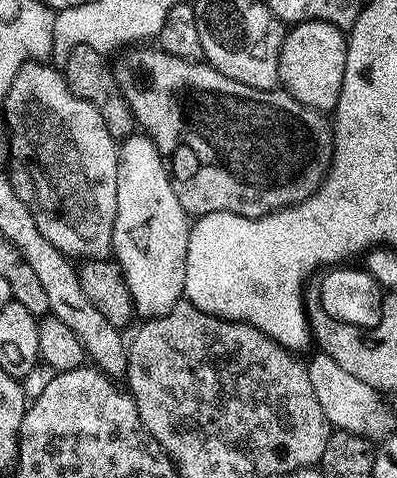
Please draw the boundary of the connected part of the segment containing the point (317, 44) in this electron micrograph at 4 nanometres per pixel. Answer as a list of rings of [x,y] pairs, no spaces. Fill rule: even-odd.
[[[306,20],[303,24],[294,25],[284,35],[281,54],[279,55],[279,84],[297,102],[307,108],[316,108],[324,114],[334,113],[337,98],[341,94],[341,82],[345,78],[345,58],[347,57],[347,36],[344,29],[320,20]]]

